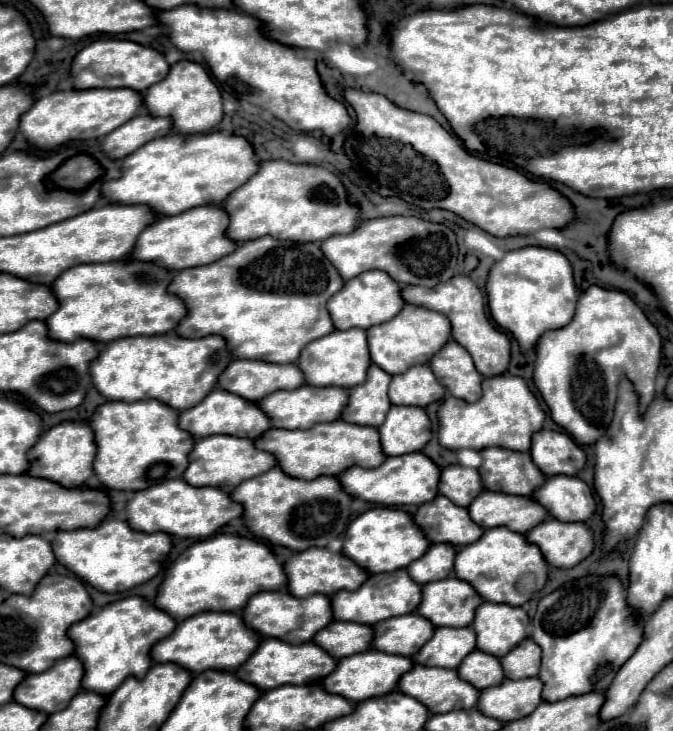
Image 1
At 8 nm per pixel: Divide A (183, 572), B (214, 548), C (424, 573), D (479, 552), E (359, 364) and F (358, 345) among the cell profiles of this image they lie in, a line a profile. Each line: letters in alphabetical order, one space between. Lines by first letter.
A B
C
D
E F

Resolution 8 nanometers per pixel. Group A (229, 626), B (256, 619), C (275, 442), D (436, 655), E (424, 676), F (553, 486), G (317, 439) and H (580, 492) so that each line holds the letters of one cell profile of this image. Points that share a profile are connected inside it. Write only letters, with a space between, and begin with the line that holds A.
A
B
C G
D
E
F H

